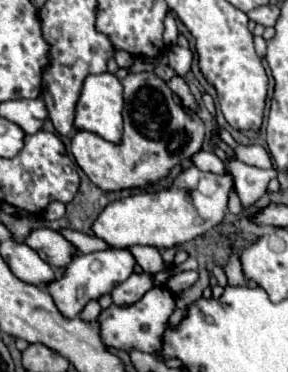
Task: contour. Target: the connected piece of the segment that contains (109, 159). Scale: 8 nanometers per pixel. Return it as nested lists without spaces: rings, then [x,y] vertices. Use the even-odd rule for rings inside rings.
[[[154,72],[128,74],[124,86],[124,132],[118,144],[102,140],[102,136],[78,130],[72,136],[70,152],[86,176],[102,190],[116,192],[124,188],[142,188],[164,178],[176,164],[190,158],[202,148],[204,124],[196,112],[182,106],[162,78]]]

